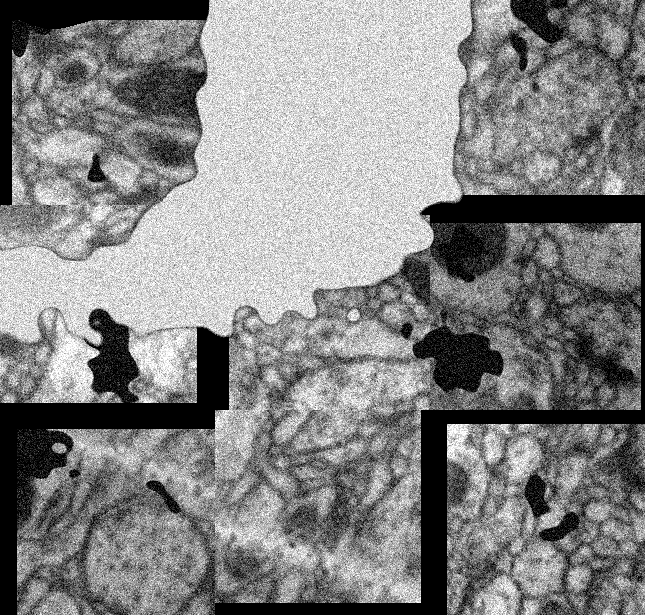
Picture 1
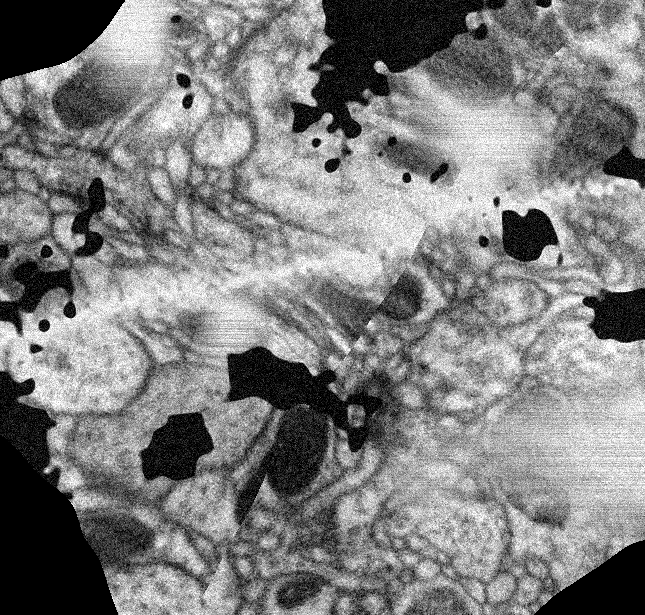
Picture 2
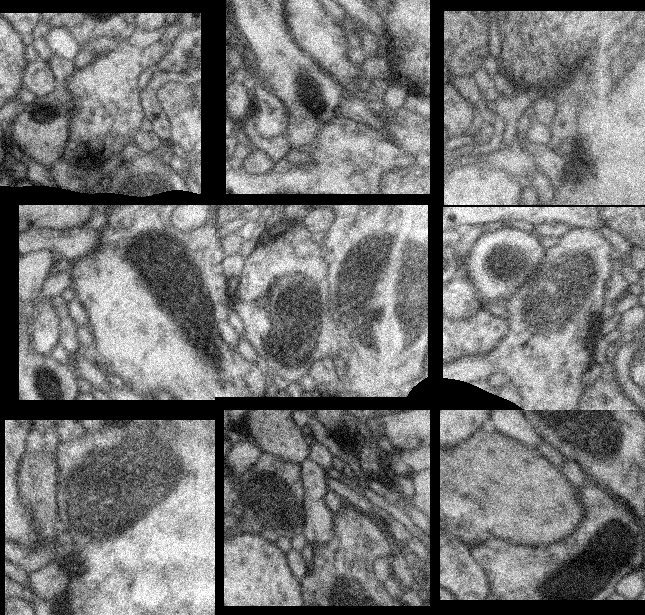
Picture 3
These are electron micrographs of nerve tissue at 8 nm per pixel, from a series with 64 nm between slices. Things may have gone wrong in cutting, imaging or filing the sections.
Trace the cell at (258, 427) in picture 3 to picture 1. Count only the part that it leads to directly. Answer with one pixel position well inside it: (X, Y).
(541, 568)

